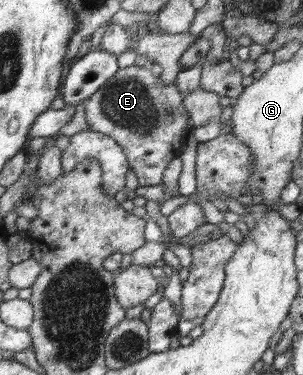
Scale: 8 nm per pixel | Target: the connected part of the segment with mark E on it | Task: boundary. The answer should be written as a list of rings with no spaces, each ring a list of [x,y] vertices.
[[[132,65],[119,69],[84,103],[89,129],[106,133],[122,145],[131,171],[143,187],[162,184],[166,168],[178,162],[190,124],[182,102],[176,84],[153,76],[149,65],[141,68]]]

